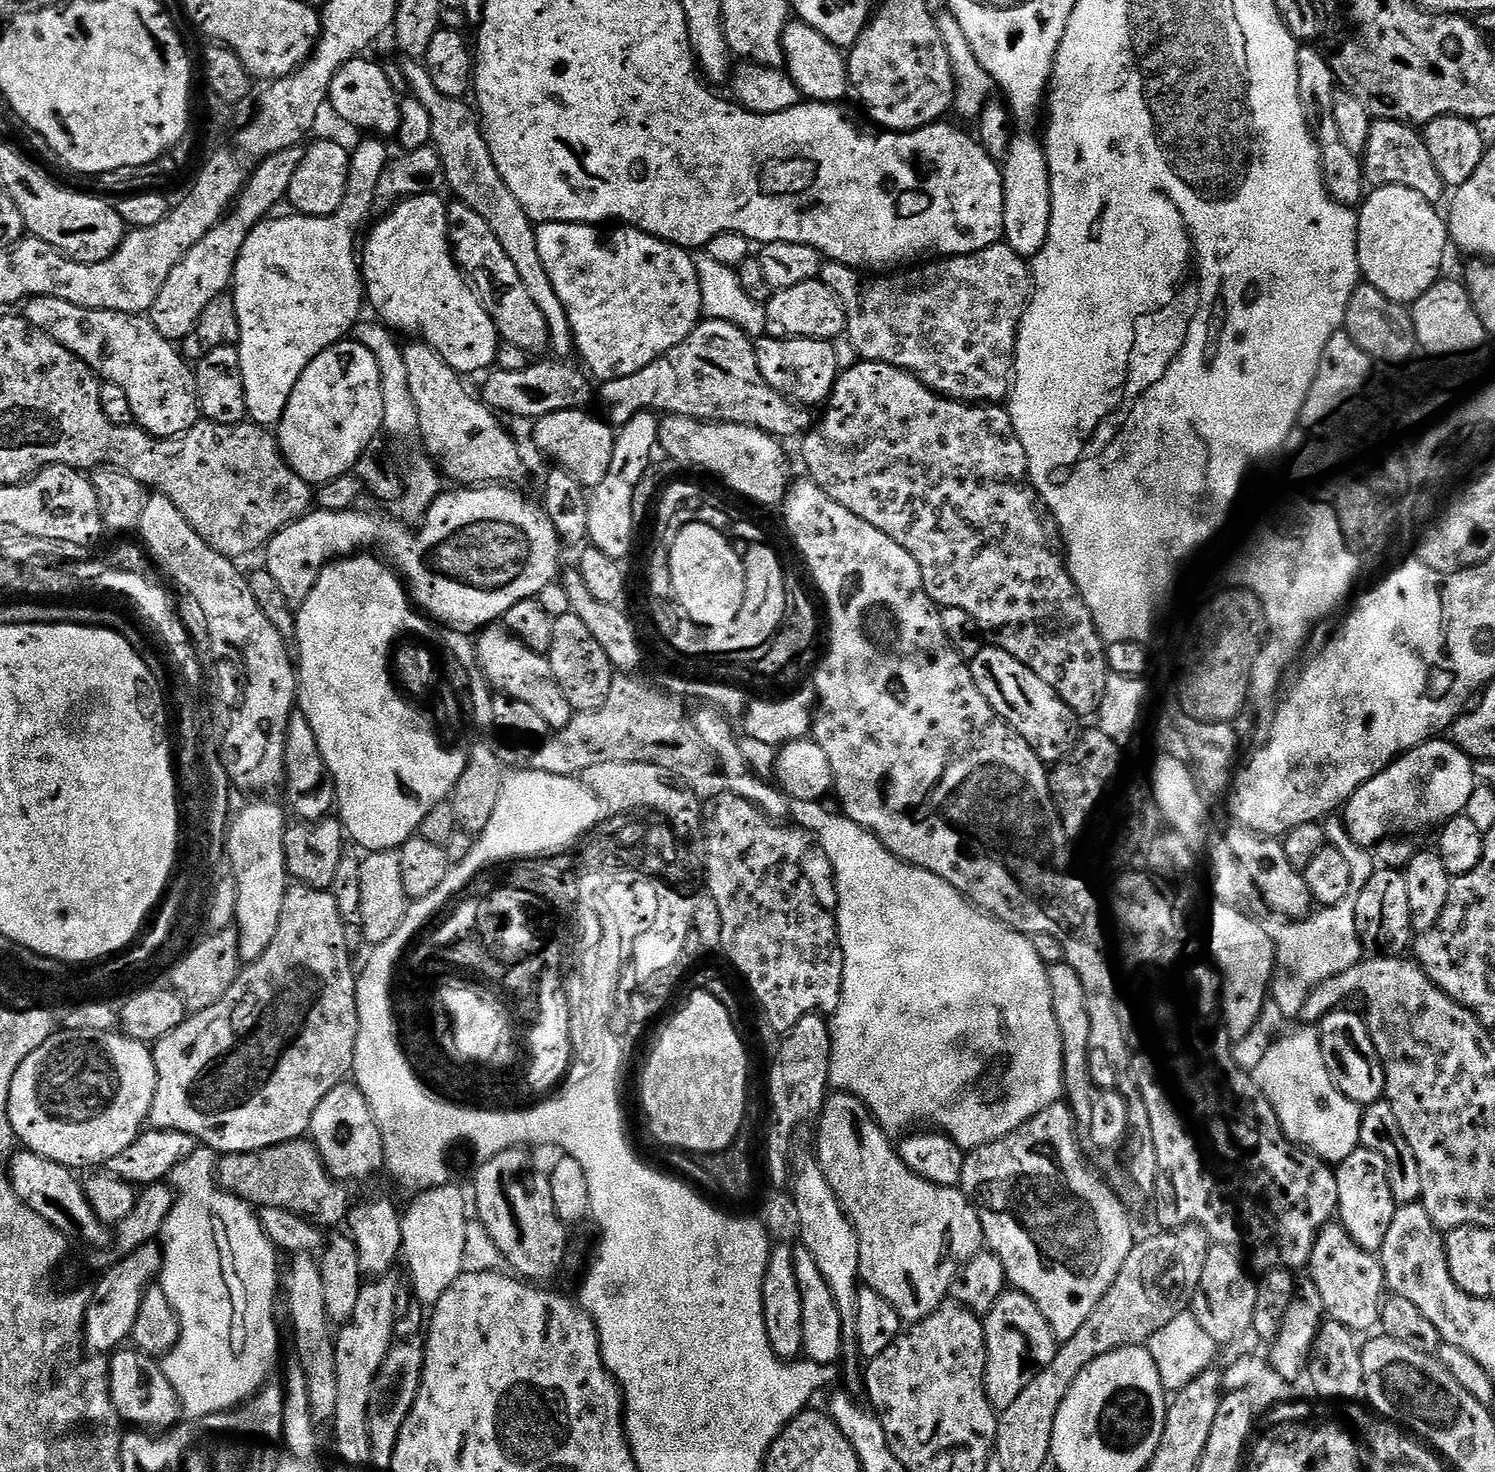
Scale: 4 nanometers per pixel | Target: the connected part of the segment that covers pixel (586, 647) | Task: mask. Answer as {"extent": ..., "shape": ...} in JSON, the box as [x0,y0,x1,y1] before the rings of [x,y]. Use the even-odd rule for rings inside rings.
{"extent":[546,611,614,713],"shape":[[[572,611],[565,616],[555,617],[554,642],[550,642],[546,655],[554,670],[554,678],[558,678],[558,686],[562,686],[562,694],[566,694],[566,702],[570,702],[573,713],[598,710],[602,702],[606,702],[604,688],[612,685],[614,669],[610,658],[606,658],[606,650],[598,646],[594,634],[590,634],[582,618]]]}

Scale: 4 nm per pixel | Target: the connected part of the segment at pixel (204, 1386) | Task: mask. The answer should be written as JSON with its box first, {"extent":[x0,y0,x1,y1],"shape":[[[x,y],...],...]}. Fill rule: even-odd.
{"extent":[158,1146,278,1418],"shape":[[[198,1146],[194,1154],[178,1162],[174,1166],[170,1175],[170,1188],[174,1193],[171,1201],[168,1217],[158,1235],[158,1247],[164,1253],[164,1261],[160,1267],[158,1283],[161,1290],[166,1294],[166,1298],[174,1314],[176,1321],[180,1324],[180,1340],[162,1357],[162,1367],[166,1382],[174,1390],[176,1400],[180,1403],[181,1413],[188,1418],[199,1418],[209,1416],[218,1412],[228,1412],[229,1409],[236,1407],[249,1399],[258,1389],[265,1385],[268,1376],[268,1367],[272,1364],[272,1355],[276,1352],[276,1324],[272,1318],[272,1311],[276,1308],[276,1290],[278,1294],[278,1272],[276,1276],[276,1256],[278,1249],[275,1244],[270,1242],[270,1238],[262,1230],[259,1215],[254,1211],[253,1205],[239,1200],[237,1196],[231,1196],[216,1183],[216,1162],[218,1156],[212,1149]],[[236,1256],[248,1256],[248,1264],[236,1264]]]}

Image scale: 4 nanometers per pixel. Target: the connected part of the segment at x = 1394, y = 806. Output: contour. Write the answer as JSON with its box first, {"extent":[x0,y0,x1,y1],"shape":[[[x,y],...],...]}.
{"extent":[1342,738,1477,850],"shape":[[[1437,738],[1411,748],[1361,786],[1348,799],[1342,817],[1355,840],[1372,850],[1384,840],[1412,838],[1423,828],[1436,830],[1455,816],[1465,815],[1477,787],[1476,764],[1472,757],[1451,739]]]}

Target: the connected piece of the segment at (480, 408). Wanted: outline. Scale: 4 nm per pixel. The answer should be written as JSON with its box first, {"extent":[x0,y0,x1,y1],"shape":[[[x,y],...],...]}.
{"extent":[403,342,524,486],"shape":[[[408,342],[403,345],[406,358],[406,375],[410,378],[410,394],[414,394],[414,406],[418,406],[420,423],[419,439],[424,439],[423,451],[449,481],[457,480],[460,486],[483,486],[497,482],[516,482],[524,472],[524,460],[516,440],[499,424],[497,413],[487,404],[476,400],[463,384],[461,373],[454,371],[446,361],[423,342]]]}

